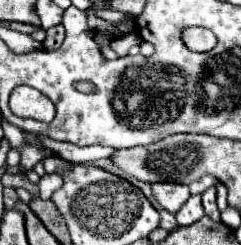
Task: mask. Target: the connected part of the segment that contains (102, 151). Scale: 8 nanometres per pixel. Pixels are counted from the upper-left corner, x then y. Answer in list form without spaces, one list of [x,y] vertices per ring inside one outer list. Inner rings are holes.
[[[38,136],[38,140],[54,150],[58,156],[62,156],[64,160],[72,162],[72,164],[84,164],[84,162],[94,162],[98,158],[110,158],[116,150],[114,148],[108,148],[108,146],[88,146],[88,148],[80,148],[80,146],[74,146],[74,144],[68,144],[68,142],[56,142],[56,140],[50,140],[46,136]]]

